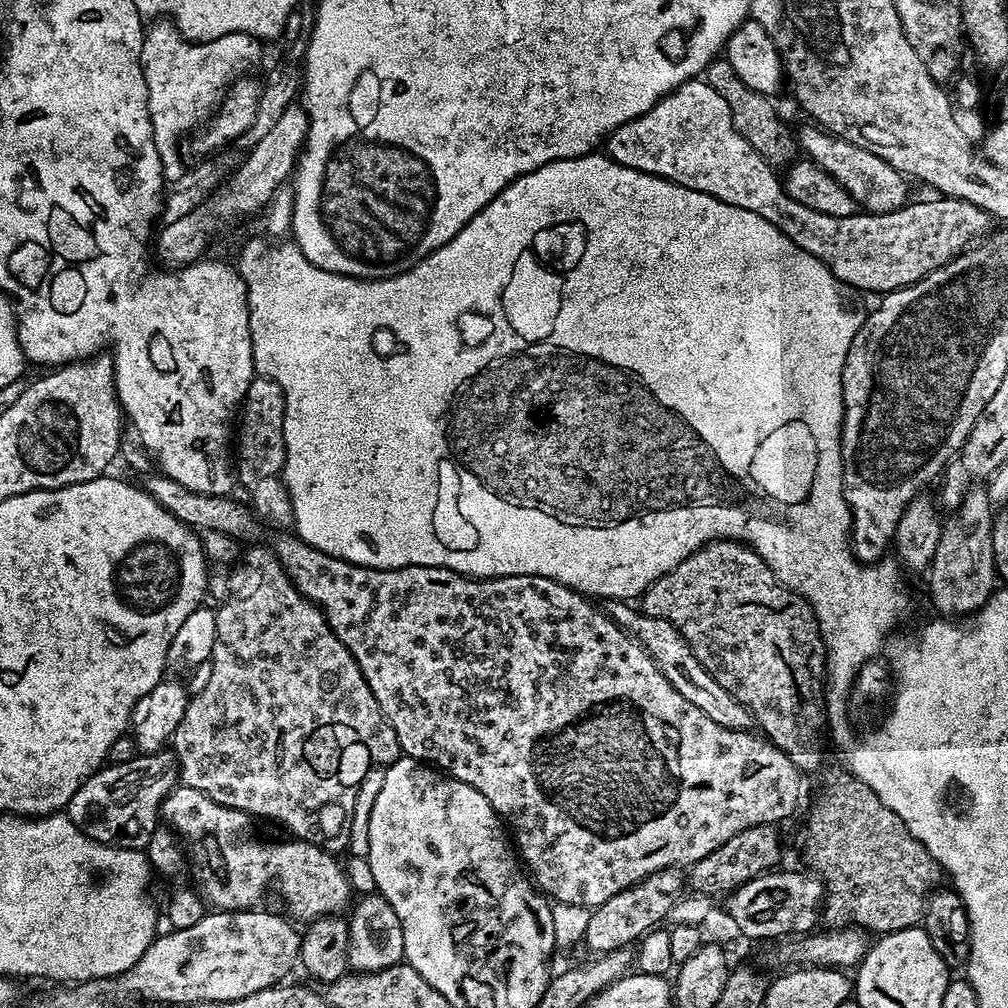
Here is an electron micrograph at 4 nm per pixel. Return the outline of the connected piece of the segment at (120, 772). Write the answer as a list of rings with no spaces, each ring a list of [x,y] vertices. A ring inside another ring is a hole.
[[[161,750],[137,754],[132,761],[111,764],[95,772],[70,798],[66,815],[92,840],[115,848],[147,849],[161,819],[160,807],[178,784],[176,753]]]

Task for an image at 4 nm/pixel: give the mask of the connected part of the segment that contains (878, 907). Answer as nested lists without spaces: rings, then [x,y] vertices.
[[[851,771],[844,772],[828,772],[824,776],[824,792],[820,792],[813,798],[813,808],[808,812],[808,856],[812,859],[815,875],[821,884],[824,885],[824,903],[822,905],[822,916],[825,921],[829,920],[832,926],[848,926],[852,925],[857,928],[864,929],[865,933],[883,934],[885,932],[897,932],[898,930],[906,930],[907,928],[917,927],[923,921],[924,909],[928,906],[928,901],[937,887],[936,884],[942,880],[942,869],[940,863],[932,857],[930,850],[926,850],[926,846],[922,842],[918,842],[918,838],[914,838],[906,830],[906,826],[902,822],[902,818],[898,818],[898,814],[894,814],[894,810],[881,802],[878,794],[874,794],[874,790],[870,790],[870,786],[866,786],[858,777],[852,775]]]

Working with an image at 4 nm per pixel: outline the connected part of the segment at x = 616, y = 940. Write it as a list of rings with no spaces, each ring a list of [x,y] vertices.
[[[667,868],[650,874],[645,880],[640,880],[591,909],[589,925],[586,926],[582,941],[583,947],[588,947],[589,953],[603,954],[635,945],[641,937],[664,924],[663,920],[666,920],[685,892],[686,876],[680,868]]]

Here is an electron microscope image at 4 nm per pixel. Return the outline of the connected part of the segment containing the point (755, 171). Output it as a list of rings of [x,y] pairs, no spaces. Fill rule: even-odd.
[[[703,78],[688,80],[681,88],[675,88],[669,96],[659,100],[646,114],[618,126],[618,130],[614,130],[606,141],[606,155],[627,168],[651,176],[661,176],[663,180],[698,190],[702,194],[710,194],[730,206],[742,206],[742,210],[750,210],[758,214],[758,218],[766,218],[766,222],[782,230],[782,234],[786,234],[790,242],[823,262],[841,285],[849,284],[864,292],[885,294],[896,288],[910,287],[943,266],[947,260],[959,256],[969,245],[979,241],[990,228],[987,212],[965,200],[951,198],[920,200],[917,204],[909,202],[893,212],[873,212],[848,217],[831,217],[830,214],[819,213],[818,210],[804,206],[787,192],[777,169],[764,160],[762,154],[758,154],[758,150],[750,146],[750,142],[746,142],[746,138],[734,126],[730,106],[726,106],[722,94],[718,94],[718,90],[714,90],[714,86],[710,86]]]

